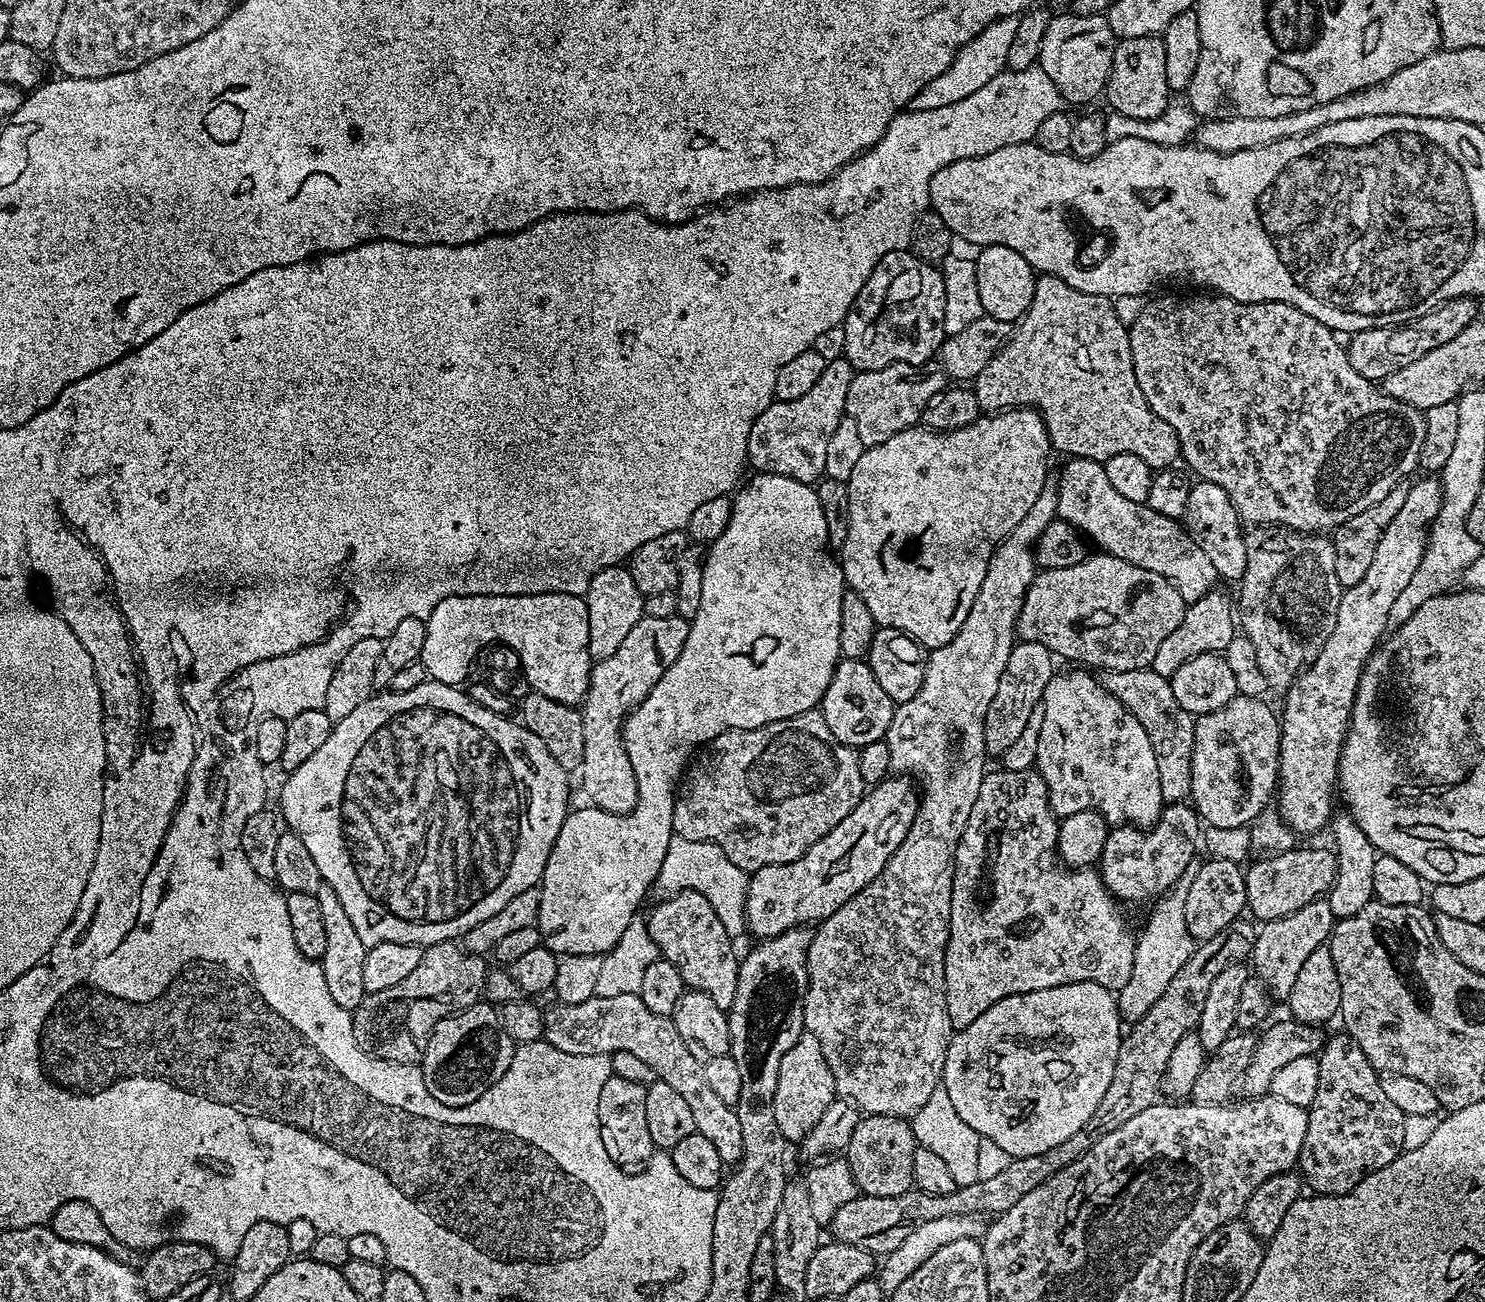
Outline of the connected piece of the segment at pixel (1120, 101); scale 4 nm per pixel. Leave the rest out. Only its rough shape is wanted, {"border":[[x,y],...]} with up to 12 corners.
{"border":[[1126,38],[1114,50],[1106,100],[1126,118],[1168,109],[1166,46]]}

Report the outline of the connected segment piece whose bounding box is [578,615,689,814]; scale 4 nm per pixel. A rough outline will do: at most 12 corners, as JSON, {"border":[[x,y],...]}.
{"border":[[644,615],[593,663],[580,708],[591,807],[640,801],[624,721],[686,646],[689,621]]}

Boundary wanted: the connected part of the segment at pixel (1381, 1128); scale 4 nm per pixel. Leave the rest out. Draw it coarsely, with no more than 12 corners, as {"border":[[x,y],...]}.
{"border":[[1352,1036],[1318,1053],[1298,1172],[1344,1196],[1404,1151],[1405,1116]]}

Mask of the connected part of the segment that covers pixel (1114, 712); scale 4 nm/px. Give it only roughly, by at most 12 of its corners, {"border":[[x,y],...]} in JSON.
{"border":[[1091,671],[1053,674],[1034,767],[1052,813],[1151,828],[1142,722]]}

